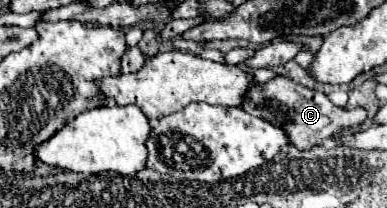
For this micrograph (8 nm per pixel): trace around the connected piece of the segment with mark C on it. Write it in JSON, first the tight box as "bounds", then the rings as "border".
{"bounds":[242,77,366,149],"border":[[[276,77],[264,85],[266,93],[262,93],[262,89],[254,89],[254,93],[250,93],[250,97],[246,97],[242,103],[242,109],[250,115],[266,117],[266,121],[274,121],[274,125],[282,125],[282,129],[290,133],[290,143],[298,149],[312,149],[316,145],[322,145],[330,133],[340,133],[344,127],[356,127],[366,119],[364,109],[346,111],[342,107],[336,107],[324,93],[302,87],[292,79]]]}

